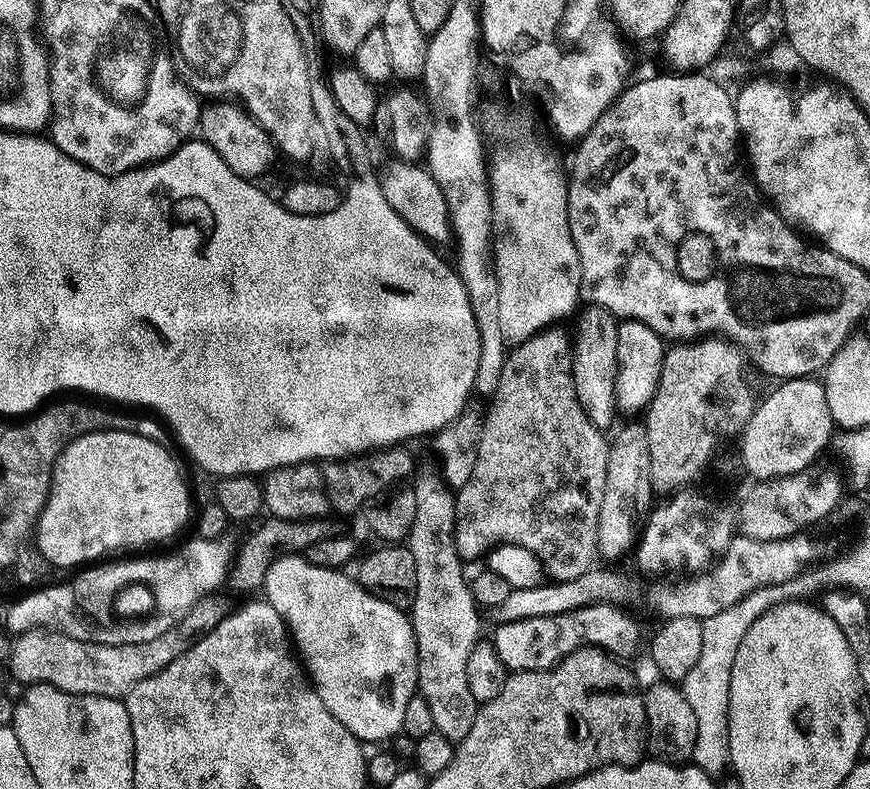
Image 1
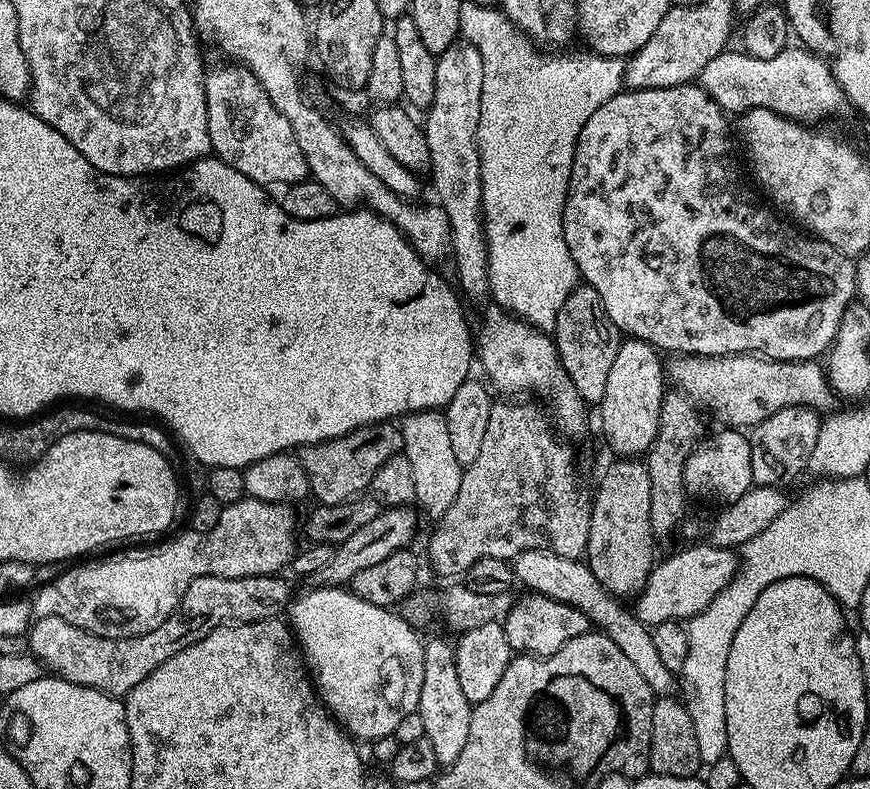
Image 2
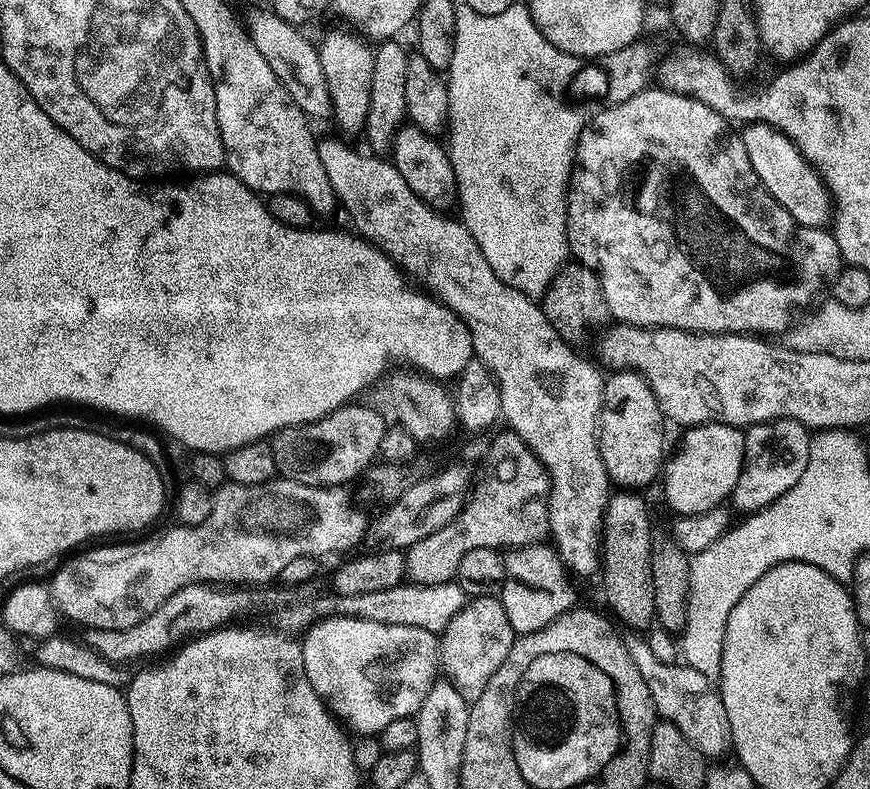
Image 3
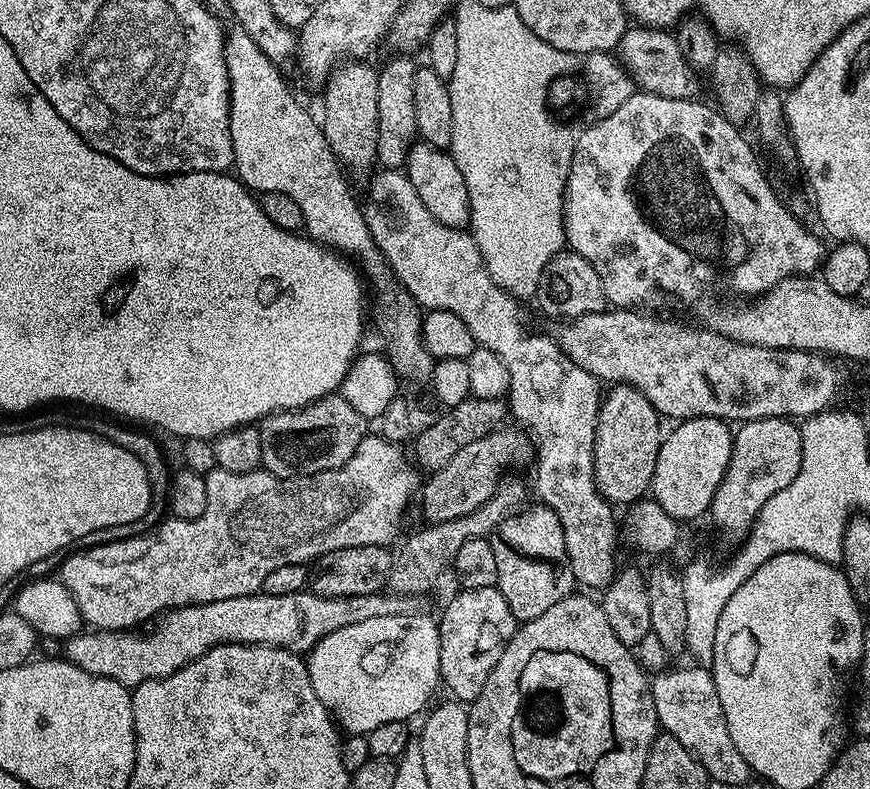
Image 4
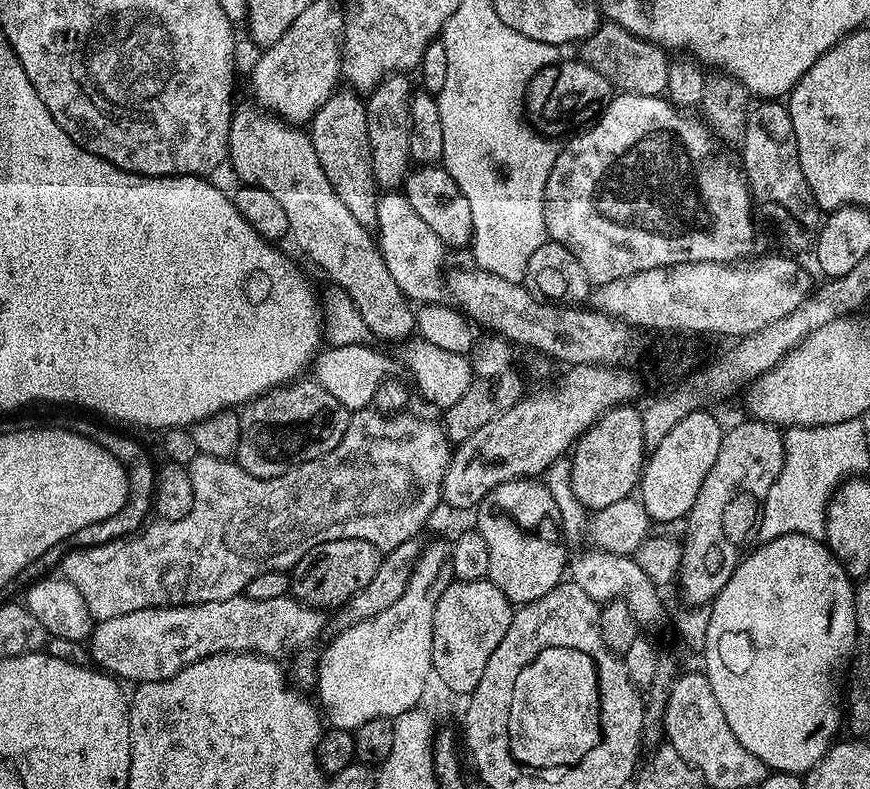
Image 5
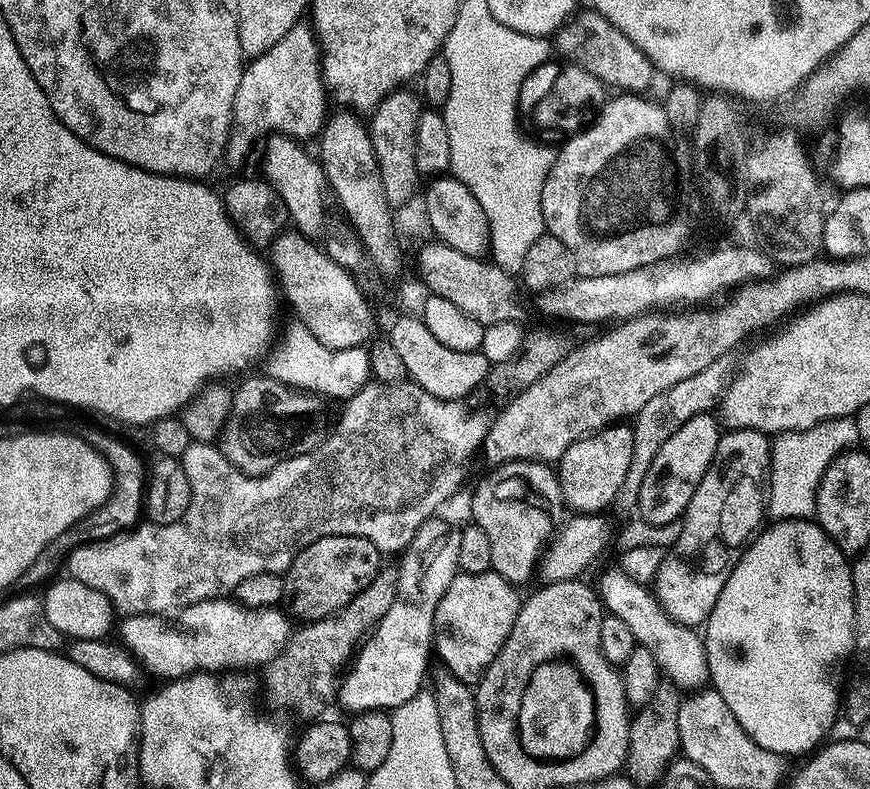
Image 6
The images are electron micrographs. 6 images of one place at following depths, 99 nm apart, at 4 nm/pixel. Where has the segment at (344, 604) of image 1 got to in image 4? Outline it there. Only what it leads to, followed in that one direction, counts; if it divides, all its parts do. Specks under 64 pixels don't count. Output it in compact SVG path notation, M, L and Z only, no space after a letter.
M412 615L369 618L367 622L334 630L334 634L326 634L326 638L318 641L307 653L306 663L314 694L318 694L318 698L332 713L333 720L345 733L367 734L378 730L378 726L385 722L411 721L411 716L419 717L433 703L432 695L436 687L439 689L442 684L440 625L433 617L431 620L428 616Z

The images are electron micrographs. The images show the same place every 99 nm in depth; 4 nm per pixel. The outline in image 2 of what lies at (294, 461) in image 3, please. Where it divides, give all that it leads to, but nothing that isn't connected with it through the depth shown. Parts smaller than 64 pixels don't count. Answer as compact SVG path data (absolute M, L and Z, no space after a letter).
M395 423L368 424L333 440L310 444L299 449L302 469L309 476L311 495L320 504L346 503L369 491L372 479L392 456L401 455L404 443Z

